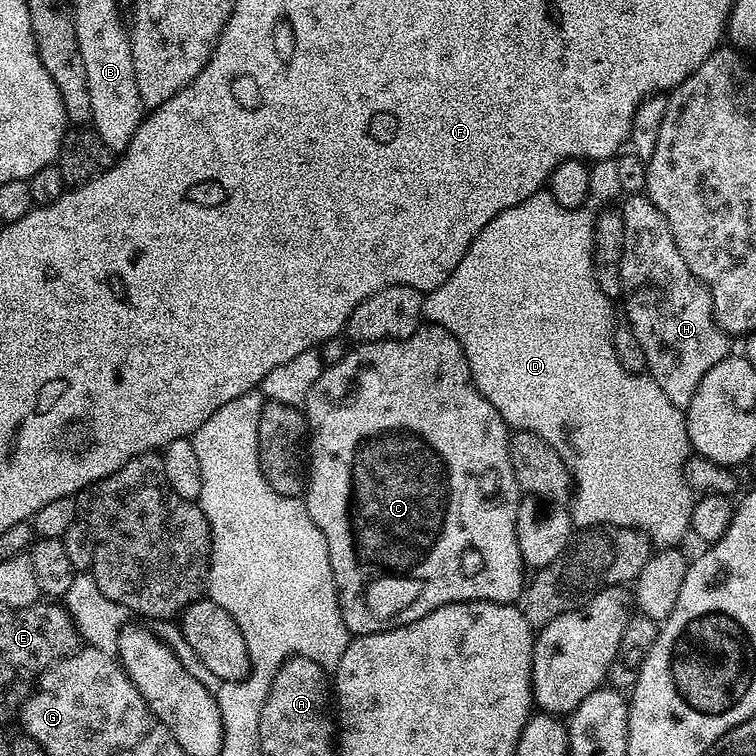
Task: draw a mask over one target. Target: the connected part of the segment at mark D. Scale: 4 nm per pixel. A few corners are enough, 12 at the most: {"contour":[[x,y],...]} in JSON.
{"contour":[[502,210],[424,296],[577,529],[689,535],[685,409],[612,345],[597,213]]}

